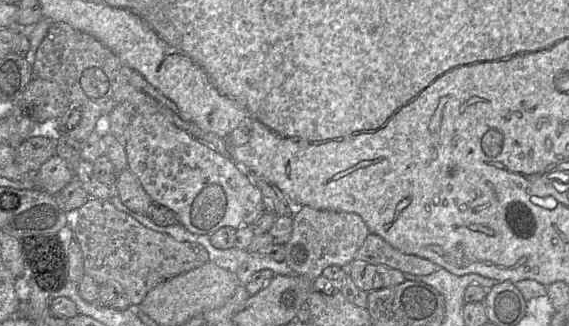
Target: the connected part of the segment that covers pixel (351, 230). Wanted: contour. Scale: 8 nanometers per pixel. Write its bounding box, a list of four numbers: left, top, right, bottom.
[284,206,369,280]

